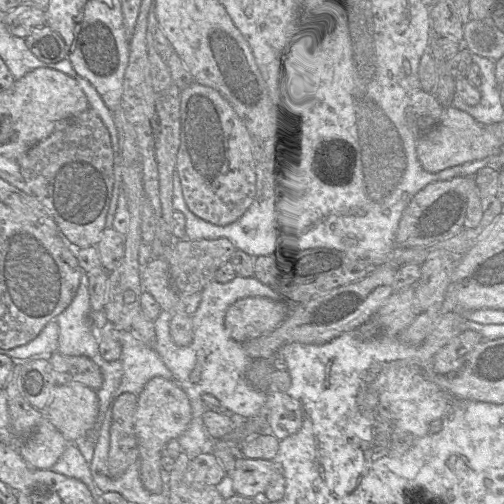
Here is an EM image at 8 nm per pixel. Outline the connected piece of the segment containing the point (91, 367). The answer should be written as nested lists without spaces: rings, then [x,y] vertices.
[[[56,351],[49,361],[57,385],[81,383],[97,391],[103,384],[99,366],[86,356],[67,356]]]

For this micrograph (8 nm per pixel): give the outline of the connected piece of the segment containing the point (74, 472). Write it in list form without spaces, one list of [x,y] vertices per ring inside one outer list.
[[[69,443],[61,457],[50,469],[56,473],[82,481],[95,500],[101,493],[92,479],[89,463],[84,459],[75,444]]]

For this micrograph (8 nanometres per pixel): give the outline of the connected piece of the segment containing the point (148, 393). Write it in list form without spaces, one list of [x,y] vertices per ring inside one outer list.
[[[153,377],[137,396],[134,414],[134,434],[137,439],[140,479],[146,490],[159,494],[163,490],[160,457],[165,444],[187,429],[192,419],[192,408],[187,394],[175,380]]]

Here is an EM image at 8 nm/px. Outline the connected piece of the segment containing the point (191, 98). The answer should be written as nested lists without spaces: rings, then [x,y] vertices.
[[[197,82],[180,93],[180,145],[175,169],[190,211],[215,225],[224,226],[239,219],[256,194],[251,134],[218,91]]]

